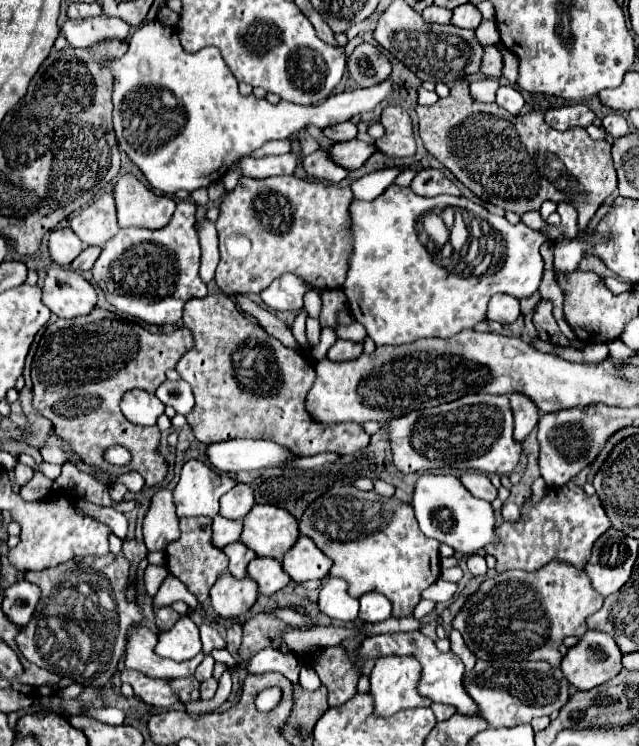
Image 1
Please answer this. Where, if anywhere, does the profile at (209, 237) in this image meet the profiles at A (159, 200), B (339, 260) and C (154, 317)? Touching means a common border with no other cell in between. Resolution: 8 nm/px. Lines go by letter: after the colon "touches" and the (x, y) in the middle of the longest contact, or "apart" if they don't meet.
A: apart
B: touches (218, 249)
C: touches (200, 257)

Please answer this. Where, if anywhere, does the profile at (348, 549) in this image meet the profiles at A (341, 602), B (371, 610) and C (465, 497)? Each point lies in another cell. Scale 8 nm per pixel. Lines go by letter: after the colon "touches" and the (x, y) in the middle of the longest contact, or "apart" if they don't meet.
A: touches (347, 586)
B: touches (383, 594)
C: touches (419, 527)

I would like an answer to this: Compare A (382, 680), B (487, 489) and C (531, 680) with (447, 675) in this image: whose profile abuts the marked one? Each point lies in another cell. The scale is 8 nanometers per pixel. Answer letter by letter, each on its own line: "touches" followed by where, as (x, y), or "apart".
A: touches (419, 673)
B: apart
C: touches (468, 693)

